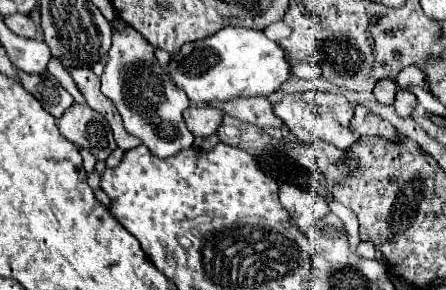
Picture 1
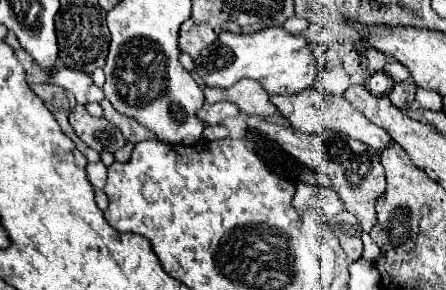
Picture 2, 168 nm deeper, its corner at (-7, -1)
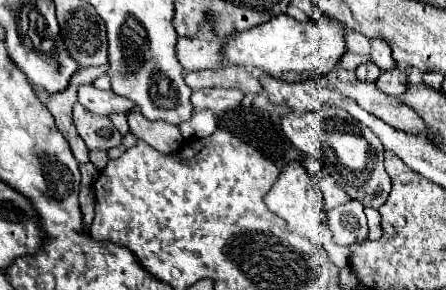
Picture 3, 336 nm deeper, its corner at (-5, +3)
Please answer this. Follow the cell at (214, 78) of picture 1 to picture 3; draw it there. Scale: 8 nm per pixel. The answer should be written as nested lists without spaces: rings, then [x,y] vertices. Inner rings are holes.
[[[281,14],[261,26],[231,36],[223,54],[227,58],[227,64],[249,64],[279,80],[301,82],[305,78],[331,72],[339,64],[341,56],[345,54],[345,28],[337,20],[331,20],[327,16],[297,22],[295,18]]]

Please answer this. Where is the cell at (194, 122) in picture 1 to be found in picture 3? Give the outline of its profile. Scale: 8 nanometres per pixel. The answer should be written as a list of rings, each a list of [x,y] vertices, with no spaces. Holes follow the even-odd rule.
[[[209,88],[209,90],[197,90],[191,96],[191,104],[201,110],[207,108],[215,114],[227,112],[235,106],[239,106],[239,102],[243,100],[245,94],[241,94],[241,90],[229,90],[229,88]]]

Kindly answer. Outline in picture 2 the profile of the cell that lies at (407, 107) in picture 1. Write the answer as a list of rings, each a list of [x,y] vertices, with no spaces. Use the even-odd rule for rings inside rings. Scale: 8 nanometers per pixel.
[[[399,82],[393,86],[389,92],[389,100],[399,108],[399,110],[409,110],[411,104],[415,102],[415,84],[413,82]]]

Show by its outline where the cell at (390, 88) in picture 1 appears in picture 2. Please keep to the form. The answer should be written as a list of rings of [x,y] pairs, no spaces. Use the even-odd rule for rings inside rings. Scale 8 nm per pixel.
[[[375,72],[369,80],[367,80],[367,88],[371,94],[375,96],[387,96],[391,92],[391,86],[393,86],[393,80],[391,76],[387,76],[385,72]]]

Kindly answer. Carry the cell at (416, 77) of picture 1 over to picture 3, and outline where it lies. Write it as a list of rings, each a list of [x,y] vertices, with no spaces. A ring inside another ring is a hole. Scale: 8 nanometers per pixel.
[[[371,40],[371,60],[381,68],[381,70],[391,70],[395,68],[395,60],[391,56],[391,48],[387,42],[381,40]]]

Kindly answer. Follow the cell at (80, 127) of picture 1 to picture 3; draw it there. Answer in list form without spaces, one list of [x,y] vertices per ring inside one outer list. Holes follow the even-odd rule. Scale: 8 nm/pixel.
[[[75,104],[73,108],[73,122],[89,150],[95,150],[95,148],[109,150],[121,144],[121,134],[113,126],[113,122],[107,116],[99,116],[85,110],[81,104]]]

